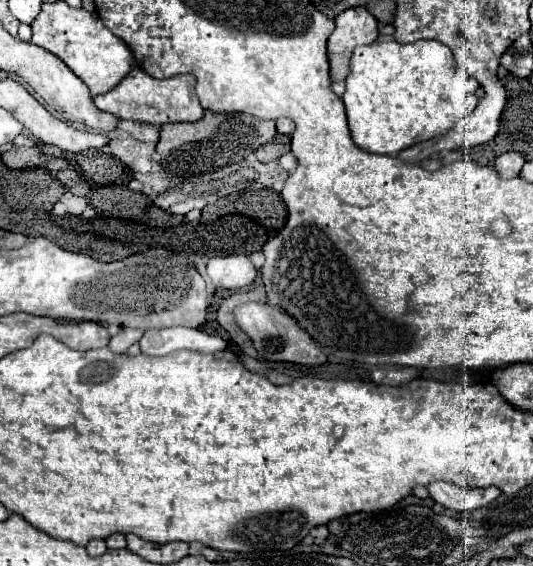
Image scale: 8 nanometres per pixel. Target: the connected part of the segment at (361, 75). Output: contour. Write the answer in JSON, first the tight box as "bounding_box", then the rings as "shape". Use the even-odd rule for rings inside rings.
{"bounding_box":[342,40,479,154],"shape":[[[376,40],[366,46],[356,46],[346,78],[346,92],[342,96],[354,144],[374,154],[398,154],[412,144],[448,132],[461,117],[471,114],[479,102],[475,92],[466,92],[456,80],[458,70],[461,68],[455,67],[450,48],[436,40],[418,40],[412,44]]]}

